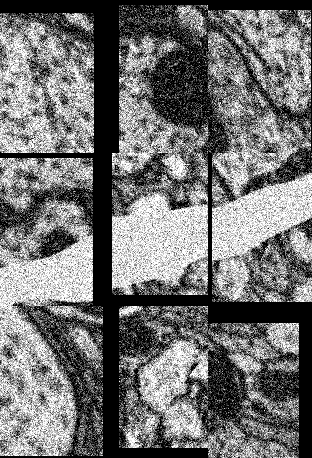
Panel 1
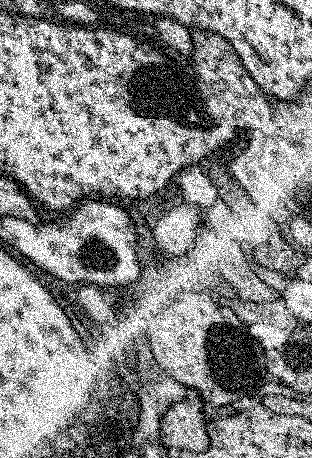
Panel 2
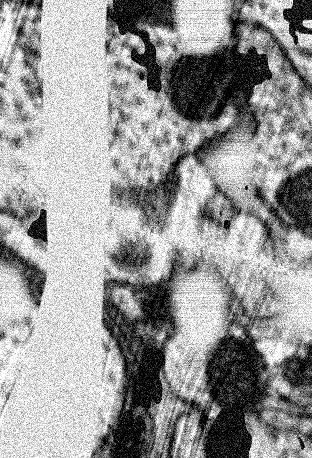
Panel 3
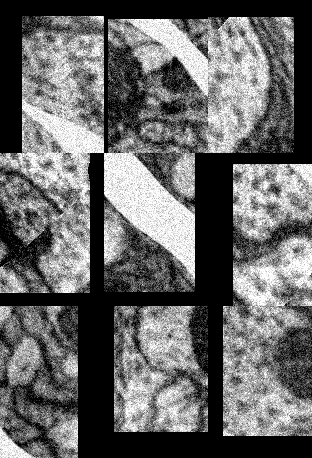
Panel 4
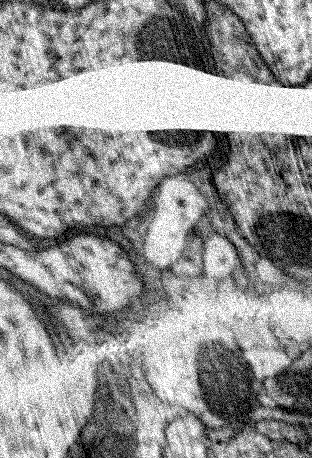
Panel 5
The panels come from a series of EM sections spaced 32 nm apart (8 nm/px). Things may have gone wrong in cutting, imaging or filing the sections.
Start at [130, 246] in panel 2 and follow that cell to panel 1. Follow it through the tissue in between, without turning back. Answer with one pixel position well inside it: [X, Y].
[56, 242]

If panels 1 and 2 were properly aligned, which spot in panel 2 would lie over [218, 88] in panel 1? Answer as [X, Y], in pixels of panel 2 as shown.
[211, 87]

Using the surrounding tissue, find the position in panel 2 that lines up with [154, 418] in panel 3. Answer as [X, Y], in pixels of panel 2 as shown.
[144, 402]

